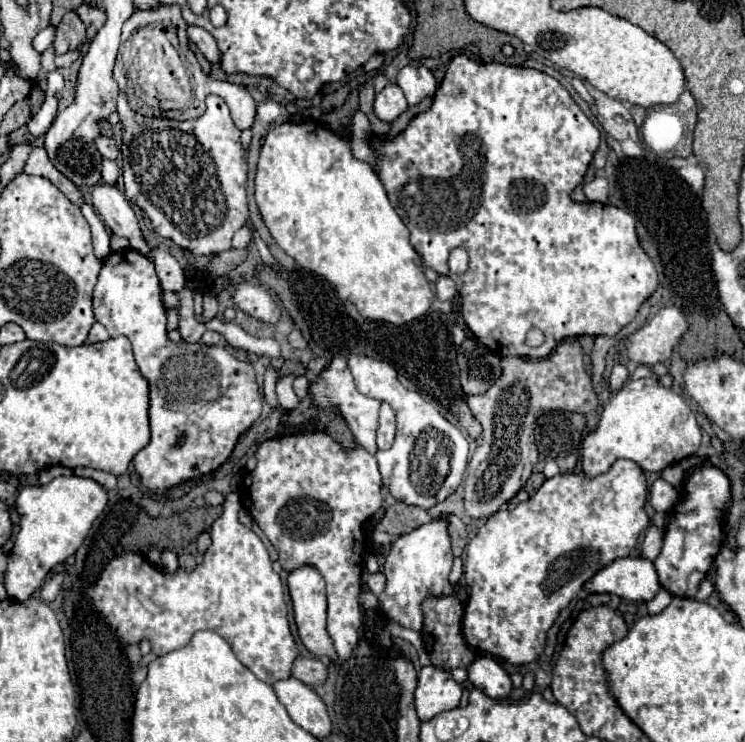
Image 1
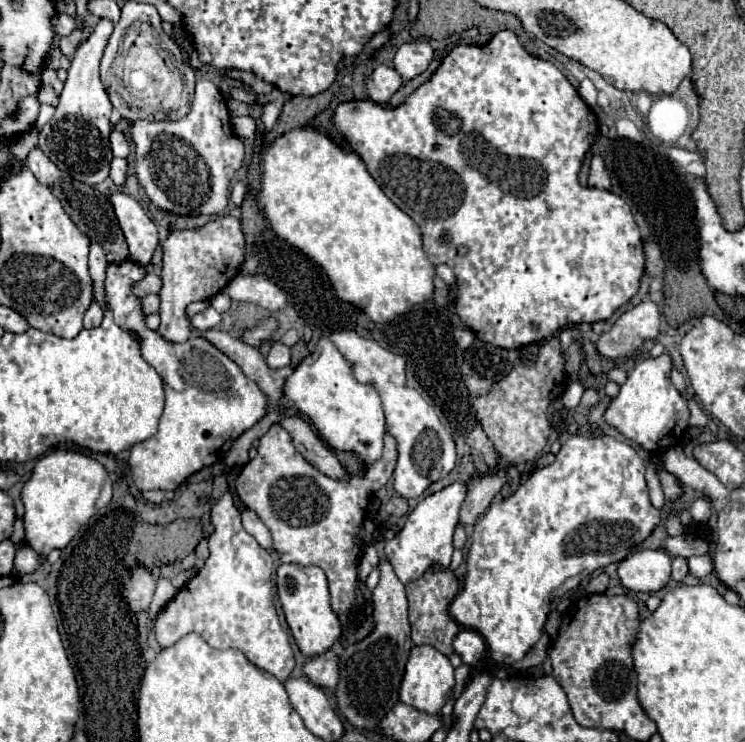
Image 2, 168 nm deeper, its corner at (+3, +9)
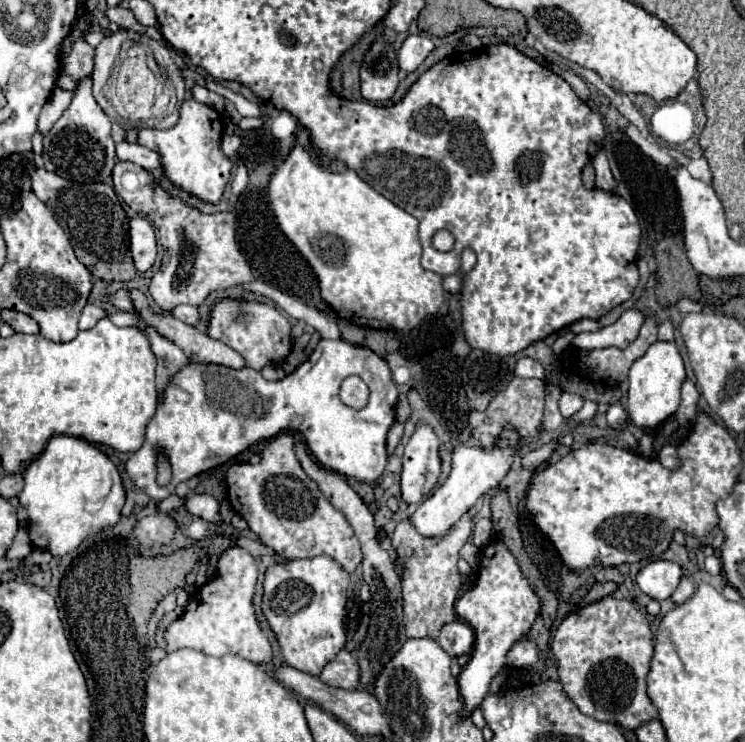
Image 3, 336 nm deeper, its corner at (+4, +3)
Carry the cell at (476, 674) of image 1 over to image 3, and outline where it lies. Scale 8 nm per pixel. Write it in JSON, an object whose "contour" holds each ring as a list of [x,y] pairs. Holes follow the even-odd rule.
{"contour":[[[454,620],[454,622],[450,622],[442,628],[438,644],[450,656],[472,654],[472,650],[474,650],[474,630],[468,624],[464,624],[460,620]]]}

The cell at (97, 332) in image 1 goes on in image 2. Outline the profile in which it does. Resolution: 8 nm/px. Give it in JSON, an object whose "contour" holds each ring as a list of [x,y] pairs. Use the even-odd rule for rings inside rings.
{"contour":[[[93,302],[85,312],[83,324],[85,324],[85,328],[97,328],[101,324],[101,320],[103,320],[103,310],[99,308],[97,302]]]}

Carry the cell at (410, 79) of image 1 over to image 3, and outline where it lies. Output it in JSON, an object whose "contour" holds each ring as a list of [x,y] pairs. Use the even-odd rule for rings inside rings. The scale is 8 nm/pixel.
{"contour":[[[414,34],[414,36],[408,36],[398,52],[398,66],[402,72],[410,74],[414,72],[424,60],[426,56],[434,50],[434,44],[432,40],[426,36],[426,34]]]}

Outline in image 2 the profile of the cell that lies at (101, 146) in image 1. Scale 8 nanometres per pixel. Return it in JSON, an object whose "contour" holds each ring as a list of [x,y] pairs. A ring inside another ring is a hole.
{"contour":[[[113,130],[111,132],[111,148],[113,148],[113,156],[117,156],[117,158],[127,158],[129,152],[131,152],[129,140],[119,130]]]}

